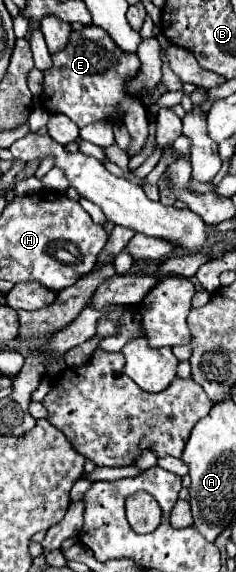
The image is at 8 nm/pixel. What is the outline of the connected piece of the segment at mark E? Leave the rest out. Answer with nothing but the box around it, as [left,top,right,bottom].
[43,25,149,157]

